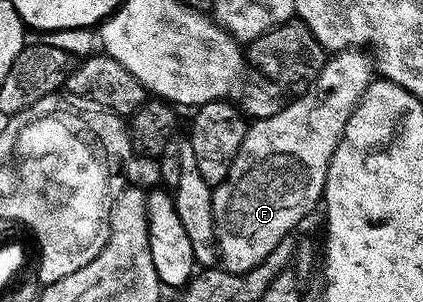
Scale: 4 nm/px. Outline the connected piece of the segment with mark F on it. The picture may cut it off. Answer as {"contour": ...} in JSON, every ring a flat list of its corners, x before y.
{"contour":[[349,50,329,55,324,68,308,89,285,103,284,109,273,117,252,120,246,138,230,166,230,174,212,190,212,210,216,231,218,260,229,272,243,273,258,266,278,242,295,233,300,220,321,203,324,183,332,155,340,145,346,122,354,114,356,103,374,79,374,61,367,51]]}

